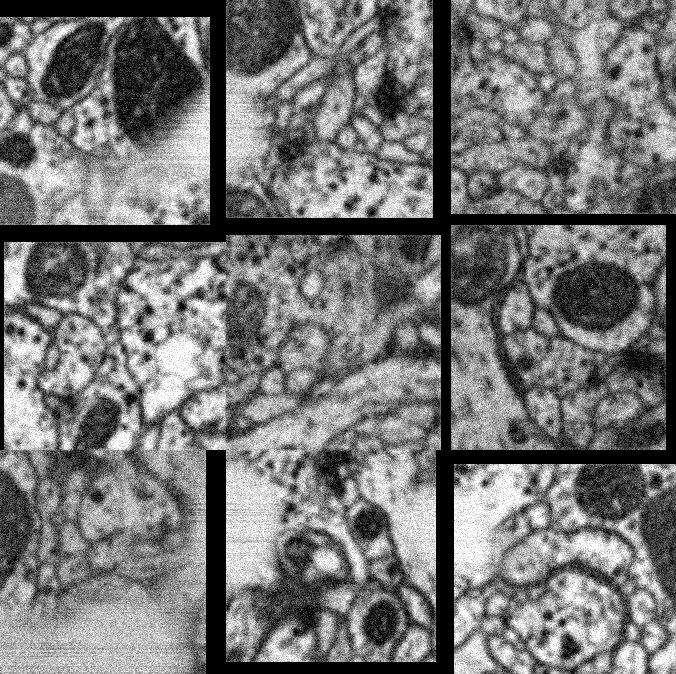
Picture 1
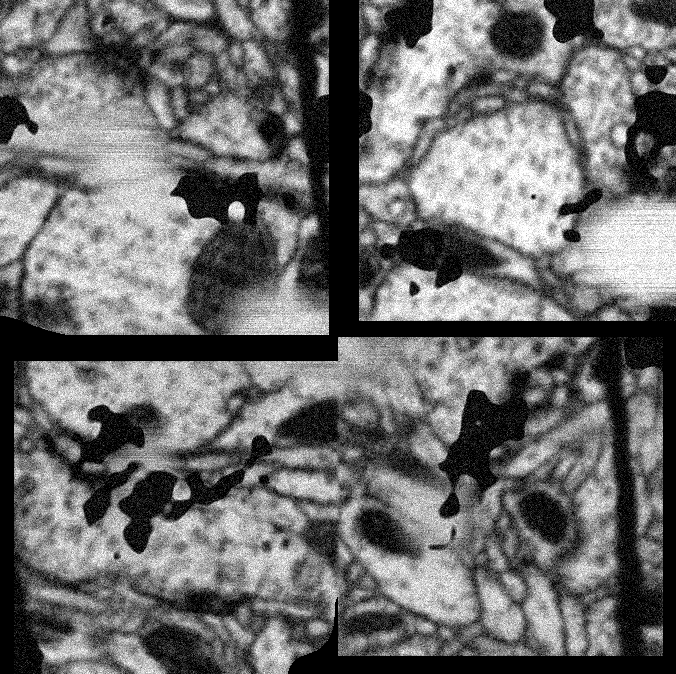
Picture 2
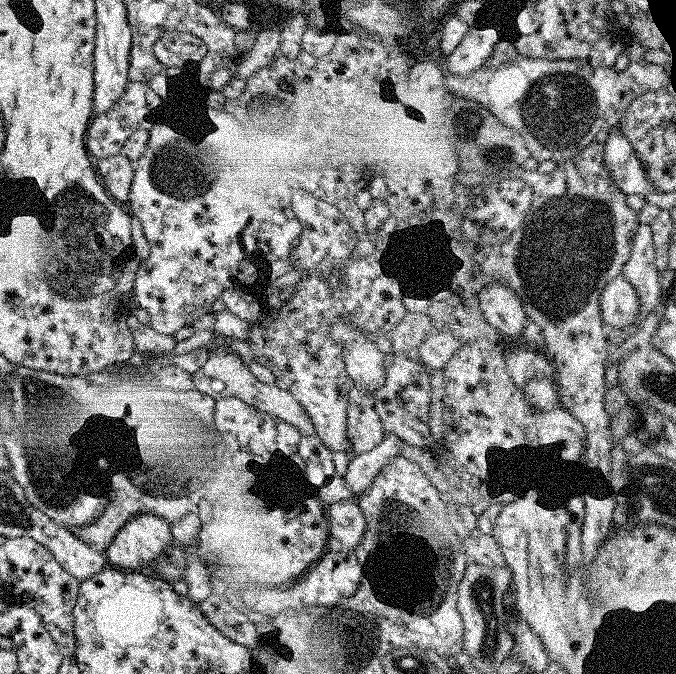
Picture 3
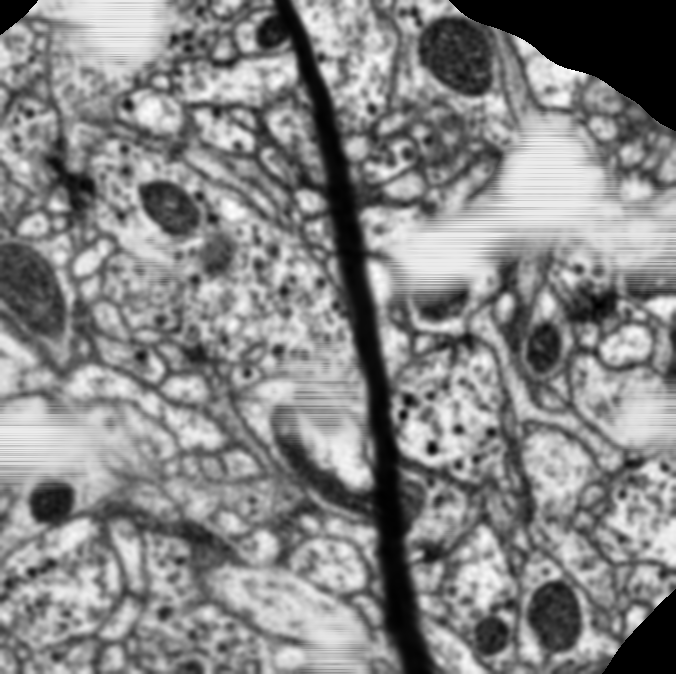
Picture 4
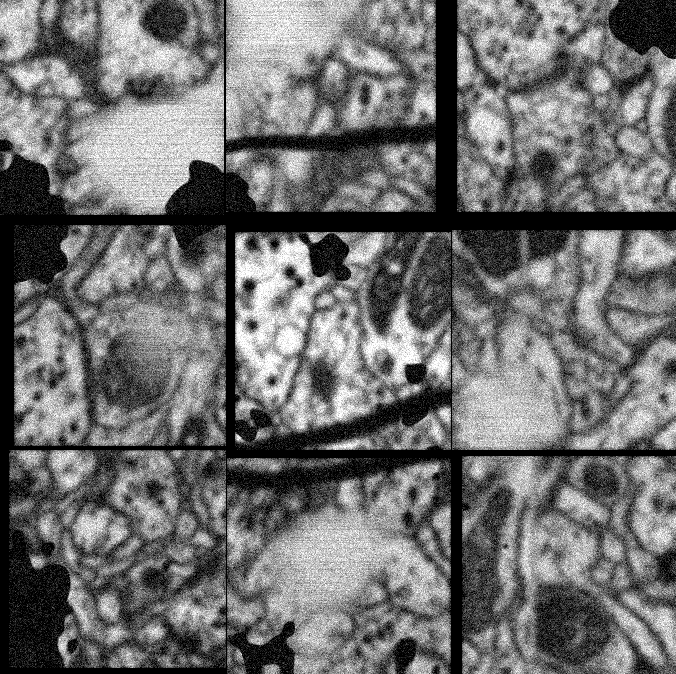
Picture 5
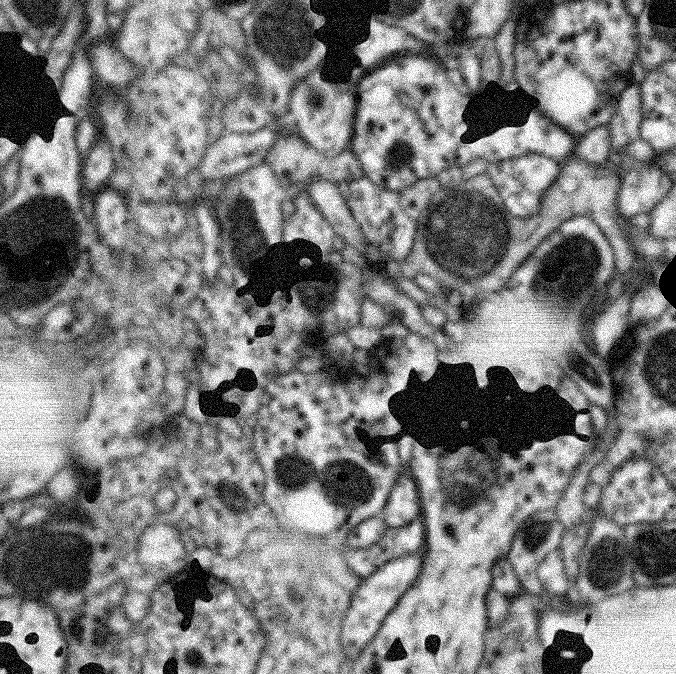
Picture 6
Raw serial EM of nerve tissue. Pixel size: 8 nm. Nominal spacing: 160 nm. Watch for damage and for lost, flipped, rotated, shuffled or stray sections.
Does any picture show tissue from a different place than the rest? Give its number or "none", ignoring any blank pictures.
2

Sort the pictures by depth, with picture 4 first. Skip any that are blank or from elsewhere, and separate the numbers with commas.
4, 5, 6, 3, 1

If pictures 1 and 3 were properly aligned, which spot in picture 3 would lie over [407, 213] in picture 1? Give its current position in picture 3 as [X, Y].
[259, 219]

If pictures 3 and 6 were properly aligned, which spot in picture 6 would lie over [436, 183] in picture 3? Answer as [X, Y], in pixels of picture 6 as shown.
[113, 374]

